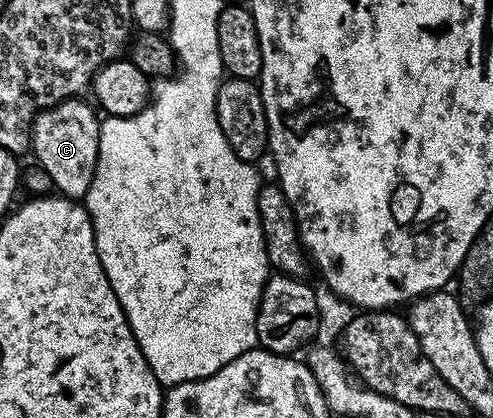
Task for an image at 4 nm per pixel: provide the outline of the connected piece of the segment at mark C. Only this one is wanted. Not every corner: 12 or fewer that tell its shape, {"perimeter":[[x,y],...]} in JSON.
{"perimeter":[[93,104],[43,109],[32,154],[61,196],[85,198],[100,147]]}

